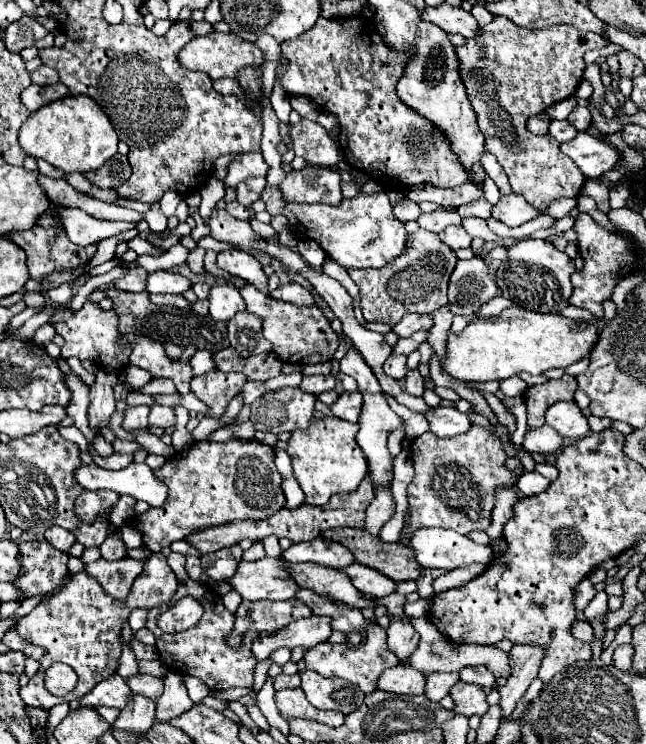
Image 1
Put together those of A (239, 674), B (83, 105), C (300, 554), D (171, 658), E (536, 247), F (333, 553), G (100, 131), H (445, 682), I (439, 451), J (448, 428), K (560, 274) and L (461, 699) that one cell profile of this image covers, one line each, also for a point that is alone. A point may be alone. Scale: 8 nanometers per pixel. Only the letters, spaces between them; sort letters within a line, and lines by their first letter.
A D
B G
C F
E K
H
I
J
L

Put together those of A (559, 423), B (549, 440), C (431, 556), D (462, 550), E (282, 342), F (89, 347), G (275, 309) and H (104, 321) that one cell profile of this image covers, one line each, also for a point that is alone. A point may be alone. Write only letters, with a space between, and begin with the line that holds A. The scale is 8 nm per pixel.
A
B
C D
E G
F H

